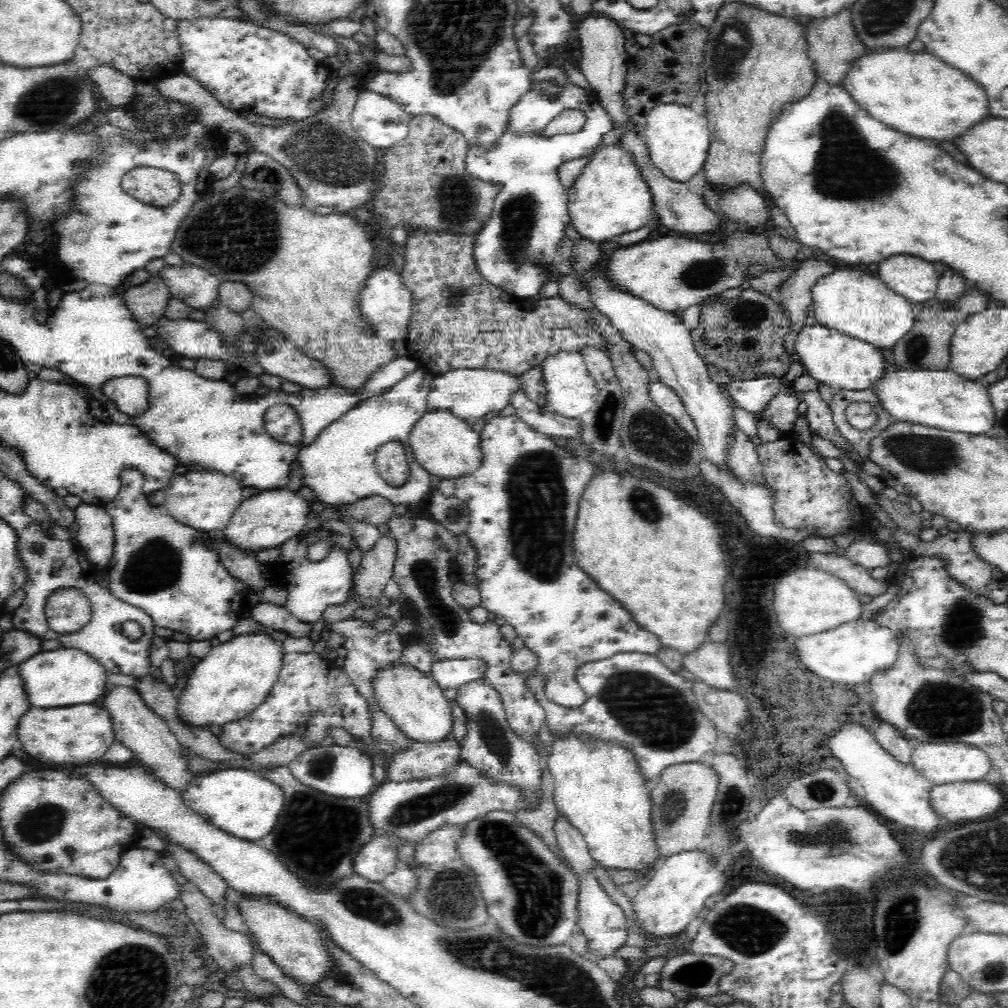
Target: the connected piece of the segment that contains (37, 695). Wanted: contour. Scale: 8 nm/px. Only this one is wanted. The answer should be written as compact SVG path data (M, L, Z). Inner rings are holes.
M75 648L42 651L17 665L17 676L30 708L64 708L80 702L97 704L109 686L106 674L103 666Z

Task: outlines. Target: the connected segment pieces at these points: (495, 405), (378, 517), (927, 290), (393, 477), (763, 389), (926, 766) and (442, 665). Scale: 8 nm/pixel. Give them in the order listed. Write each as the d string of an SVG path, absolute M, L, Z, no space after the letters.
M461 369L434 377L427 394L427 410L449 410L469 423L492 416L510 404L514 392L521 390L519 377L510 372L486 369Z
M371 494L349 504L348 513L354 519L380 525L388 522L389 518L394 514L394 506L395 504L390 500L378 494Z
M895 254L878 264L878 276L890 290L918 304L935 297L940 267L922 258Z
M386 442L375 452L375 467L380 482L390 486L402 486L410 473L405 450L400 442Z
M757 378L745 381L730 381L724 384L724 390L732 397L735 406L752 412L761 409L772 395L781 390L780 378Z
M918 742L918 746L911 750L911 763L916 772L928 779L933 786L955 782L976 782L987 776L991 770L991 762L988 755L975 746L954 743Z
M451 658L436 661L430 670L442 690L454 689L465 682L483 678L488 670L488 662L474 658Z

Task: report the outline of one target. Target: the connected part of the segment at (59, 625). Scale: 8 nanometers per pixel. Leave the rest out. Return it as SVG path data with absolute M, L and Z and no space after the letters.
M57 590L46 606L48 624L57 634L72 634L84 628L91 619L90 602L82 590Z

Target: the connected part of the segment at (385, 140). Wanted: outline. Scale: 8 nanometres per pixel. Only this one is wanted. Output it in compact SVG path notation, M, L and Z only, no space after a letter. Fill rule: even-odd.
M360 91L351 124L366 145L382 152L406 138L412 118L392 98L376 91Z

